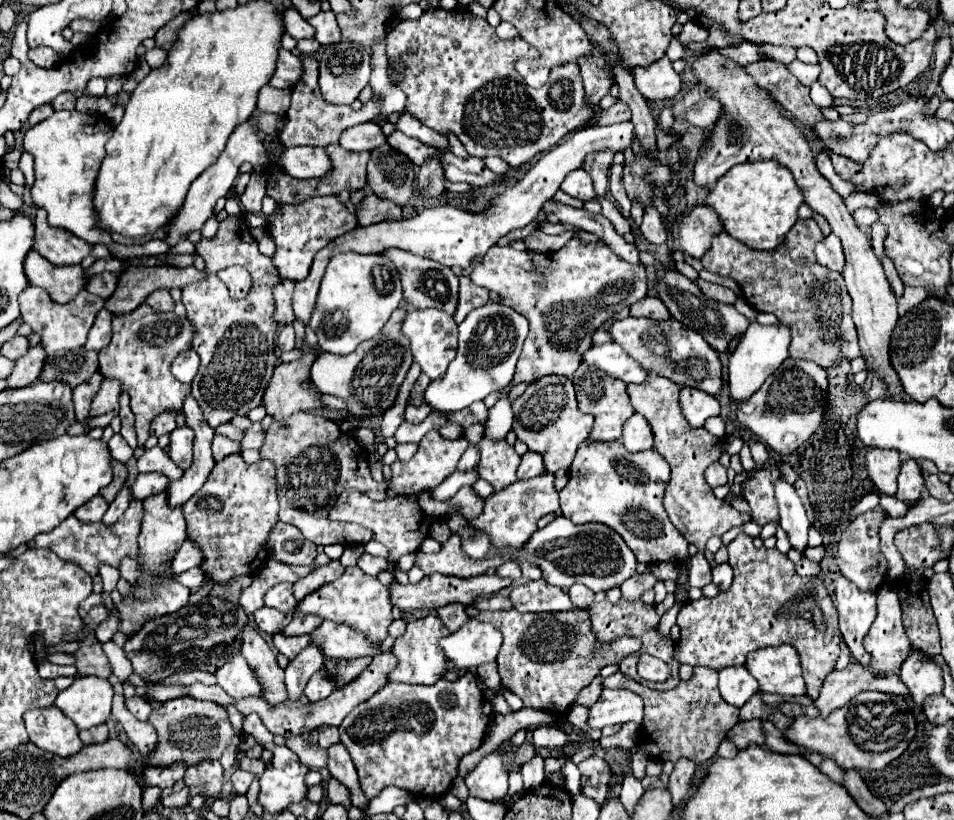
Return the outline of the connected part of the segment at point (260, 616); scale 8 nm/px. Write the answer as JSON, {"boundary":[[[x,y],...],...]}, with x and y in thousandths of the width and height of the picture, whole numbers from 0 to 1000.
{"boundary":[[[275,740],[275,743],[270,743],[266,748],[266,757],[268,757],[268,762],[270,762],[273,770],[277,770],[281,774],[289,774],[296,765],[300,765],[306,757],[306,752],[294,748],[291,743]]]}

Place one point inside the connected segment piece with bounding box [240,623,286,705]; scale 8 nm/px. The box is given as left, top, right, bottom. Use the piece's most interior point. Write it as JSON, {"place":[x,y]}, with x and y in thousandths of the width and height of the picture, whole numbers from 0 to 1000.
{"place":[271,800]}

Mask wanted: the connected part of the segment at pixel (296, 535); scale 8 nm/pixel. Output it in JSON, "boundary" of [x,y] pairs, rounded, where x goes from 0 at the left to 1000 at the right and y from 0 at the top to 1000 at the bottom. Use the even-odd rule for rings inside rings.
{"boundary":[[[294,635],[283,648],[281,674],[285,682],[302,689],[325,689],[333,677],[327,660],[319,657],[310,643]]]}

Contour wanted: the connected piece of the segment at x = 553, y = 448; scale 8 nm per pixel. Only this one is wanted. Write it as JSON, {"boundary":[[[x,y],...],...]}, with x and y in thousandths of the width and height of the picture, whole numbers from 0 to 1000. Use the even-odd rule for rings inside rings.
{"boundary":[[[572,457],[553,470],[553,474],[537,489],[537,501],[537,526],[545,538],[553,543],[556,550],[562,550],[570,557],[572,572],[577,577],[583,577],[585,572],[595,572],[600,567],[606,543],[616,535],[616,528],[623,518],[623,509],[606,501],[600,465],[587,457]]]}

